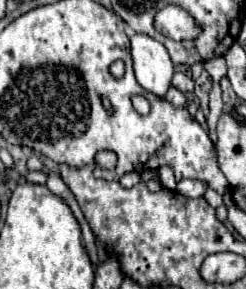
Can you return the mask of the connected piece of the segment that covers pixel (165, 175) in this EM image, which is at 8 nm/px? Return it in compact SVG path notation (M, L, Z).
M160 167L160 169L158 169L158 179L160 179L162 187L166 187L166 189L170 189L170 191L176 191L176 179L174 179L170 167Z

